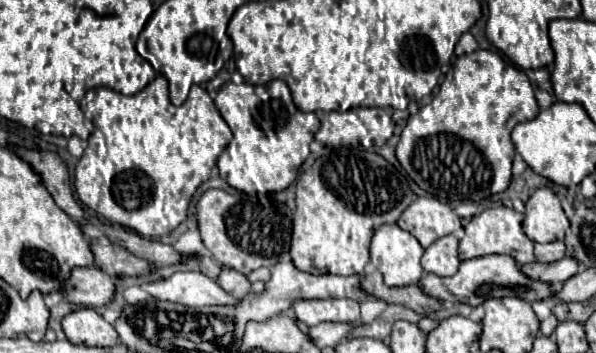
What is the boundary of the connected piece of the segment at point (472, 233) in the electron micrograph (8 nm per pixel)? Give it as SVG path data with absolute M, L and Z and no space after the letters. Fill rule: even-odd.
M507 206L487 208L479 216L473 216L471 222L465 226L463 240L459 242L459 258L469 260L469 258L487 256L487 254L507 254L507 256L513 256L517 260L517 264L533 262L535 260L533 242L521 230L523 218L525 218L523 214L519 214Z

